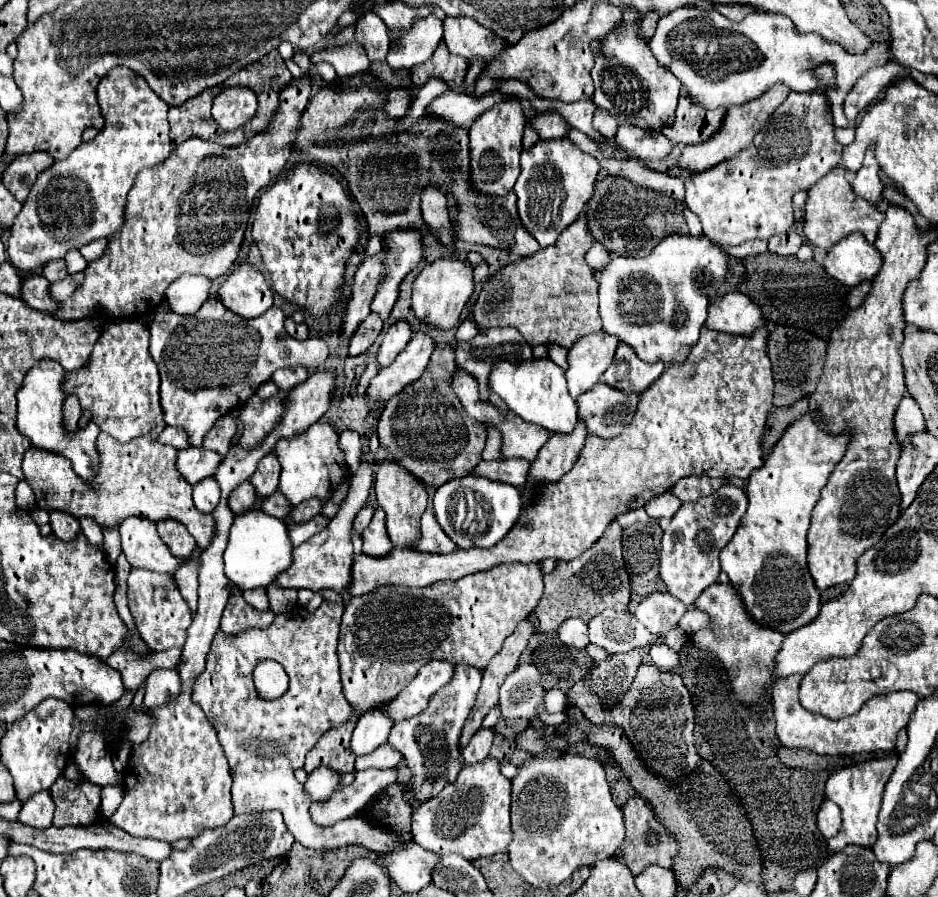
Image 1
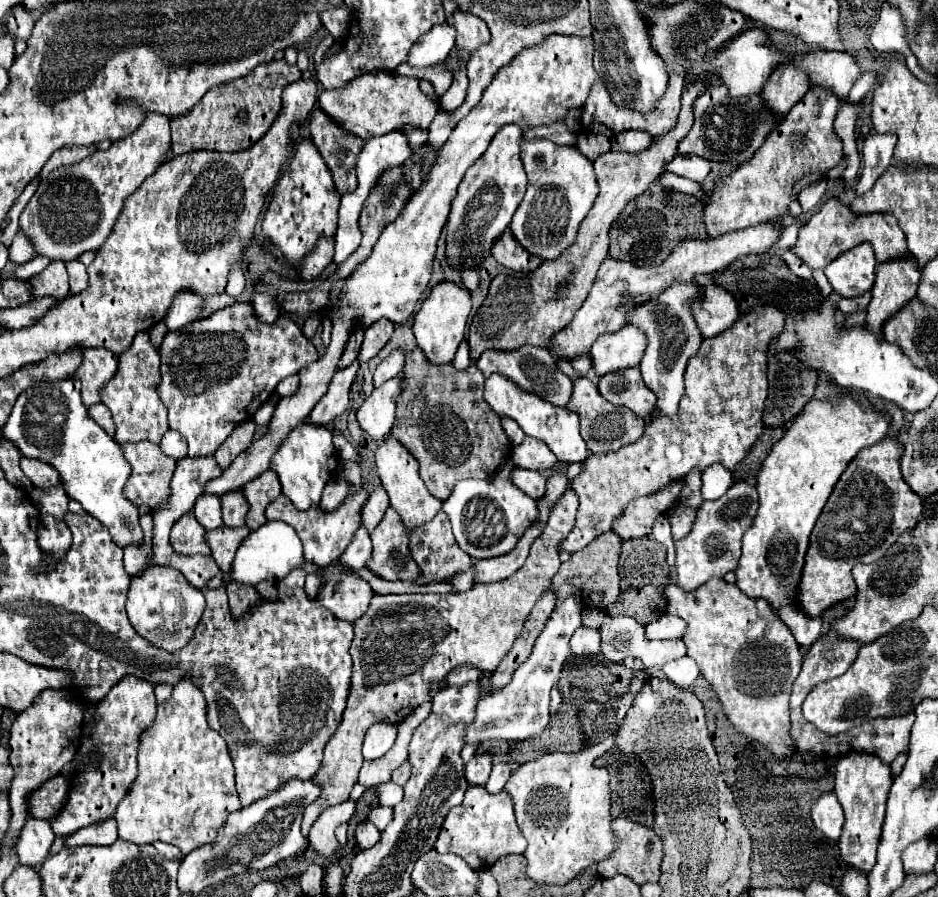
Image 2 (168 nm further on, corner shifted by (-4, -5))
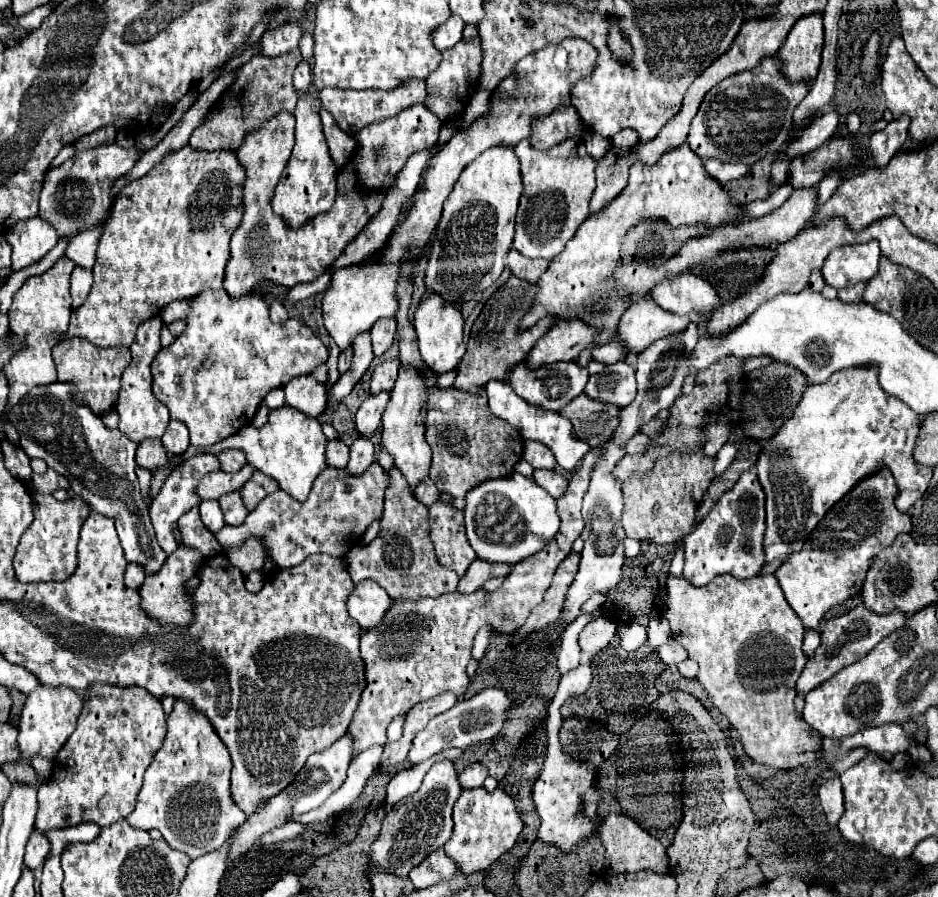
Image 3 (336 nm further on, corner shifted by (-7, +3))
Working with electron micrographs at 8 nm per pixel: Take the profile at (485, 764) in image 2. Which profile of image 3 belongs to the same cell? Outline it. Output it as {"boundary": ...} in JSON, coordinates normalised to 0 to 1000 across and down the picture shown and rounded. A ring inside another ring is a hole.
{"boundary":[[[505,849],[501,854],[497,854],[497,858],[488,865],[488,872],[493,876],[493,881],[501,881],[501,878],[512,878],[516,867],[520,865],[520,856]]]}

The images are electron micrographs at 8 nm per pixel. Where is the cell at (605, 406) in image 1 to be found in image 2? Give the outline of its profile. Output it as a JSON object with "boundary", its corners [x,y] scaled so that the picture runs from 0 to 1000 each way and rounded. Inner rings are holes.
{"boundary":[[[628,421],[613,424],[611,439],[604,455],[619,464],[619,486],[626,493],[628,504],[651,504],[677,493],[686,484],[686,473],[688,473],[686,466],[681,466],[677,459],[673,459],[666,453],[649,450]]]}

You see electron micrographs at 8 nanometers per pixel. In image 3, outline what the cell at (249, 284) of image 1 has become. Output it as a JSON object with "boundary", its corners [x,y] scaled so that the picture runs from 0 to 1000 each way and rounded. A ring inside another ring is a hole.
{"boundary":[[[290,337],[290,339],[288,339],[288,357],[290,357],[292,361],[299,361],[299,363],[307,357],[307,348],[305,348],[305,343],[301,341],[301,337]]]}

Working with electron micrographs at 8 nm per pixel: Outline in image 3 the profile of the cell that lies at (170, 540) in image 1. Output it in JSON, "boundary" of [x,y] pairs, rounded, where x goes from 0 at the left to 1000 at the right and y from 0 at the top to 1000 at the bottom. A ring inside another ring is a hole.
{"boundary":[[[207,564],[205,569],[200,569],[192,580],[190,580],[190,589],[194,593],[194,606],[213,613],[220,622],[222,620],[230,620],[237,615],[235,606],[230,604],[228,595],[222,593],[213,580],[211,573],[211,564]]]}

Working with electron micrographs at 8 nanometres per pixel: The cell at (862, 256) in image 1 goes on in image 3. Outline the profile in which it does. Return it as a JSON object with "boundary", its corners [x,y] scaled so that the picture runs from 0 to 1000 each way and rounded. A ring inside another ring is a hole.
{"boundary":[[[934,268],[891,276],[883,283],[876,308],[887,321],[904,321],[915,314],[925,314],[936,303],[938,274]]]}

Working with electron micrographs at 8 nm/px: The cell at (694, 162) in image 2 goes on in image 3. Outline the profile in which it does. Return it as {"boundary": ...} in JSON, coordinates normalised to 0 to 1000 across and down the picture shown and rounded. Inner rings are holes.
{"boundary":[[[753,178],[751,185],[755,187],[755,194],[761,196],[770,205],[776,205],[780,201],[787,201],[787,198],[793,198],[795,194],[800,194],[800,185],[795,185],[795,183],[774,183],[768,178]]]}

